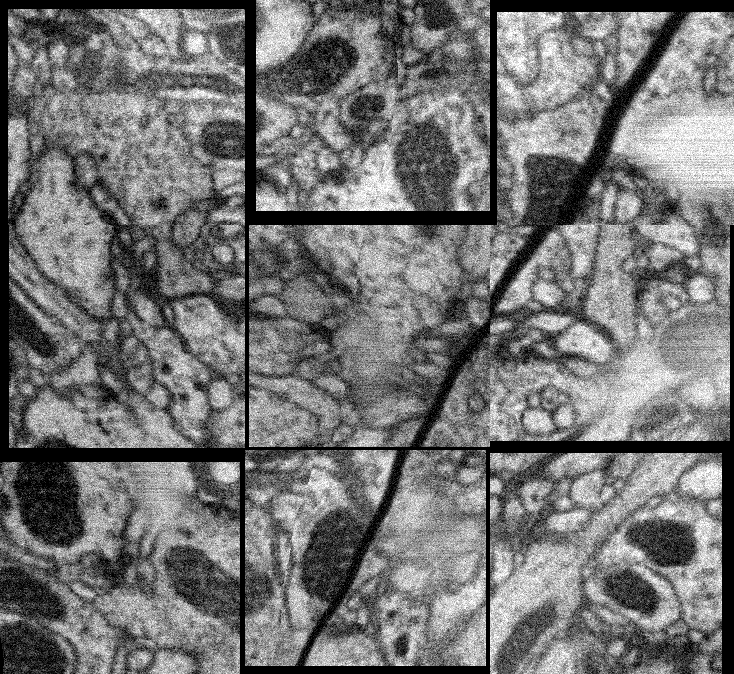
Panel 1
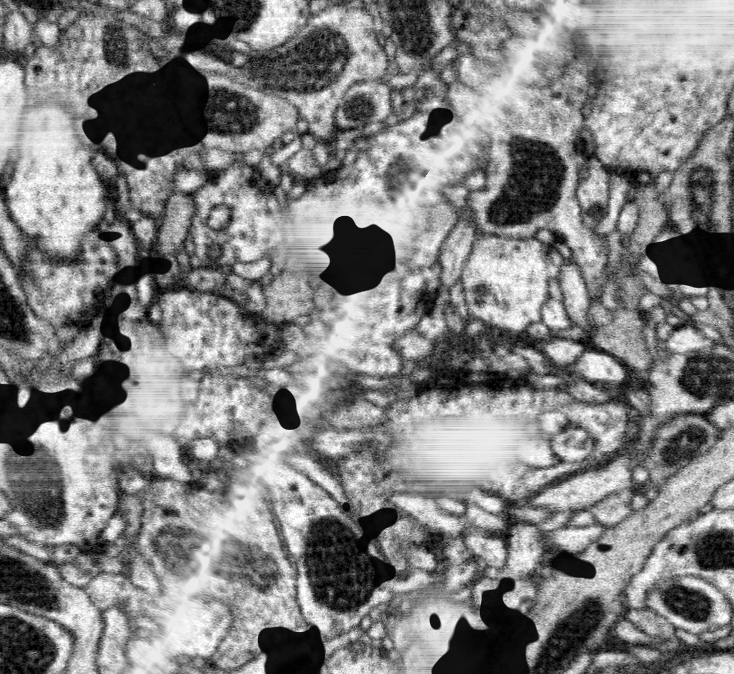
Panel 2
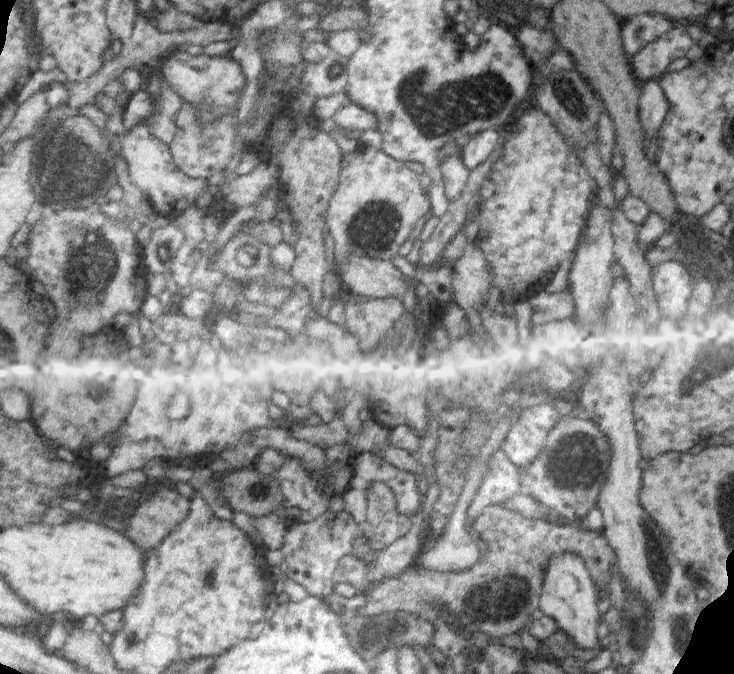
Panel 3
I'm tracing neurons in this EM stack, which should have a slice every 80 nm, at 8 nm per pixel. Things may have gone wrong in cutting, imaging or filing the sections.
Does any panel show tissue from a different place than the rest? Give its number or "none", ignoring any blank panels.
none

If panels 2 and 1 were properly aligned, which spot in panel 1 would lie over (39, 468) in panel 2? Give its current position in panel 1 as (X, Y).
(48, 470)

